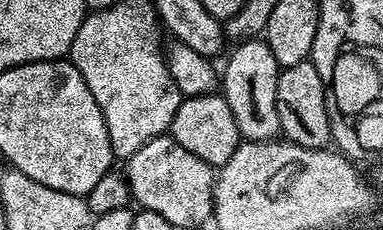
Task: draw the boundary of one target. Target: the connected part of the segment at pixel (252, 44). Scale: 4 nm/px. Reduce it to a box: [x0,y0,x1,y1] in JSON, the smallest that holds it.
[221,37,281,143]

